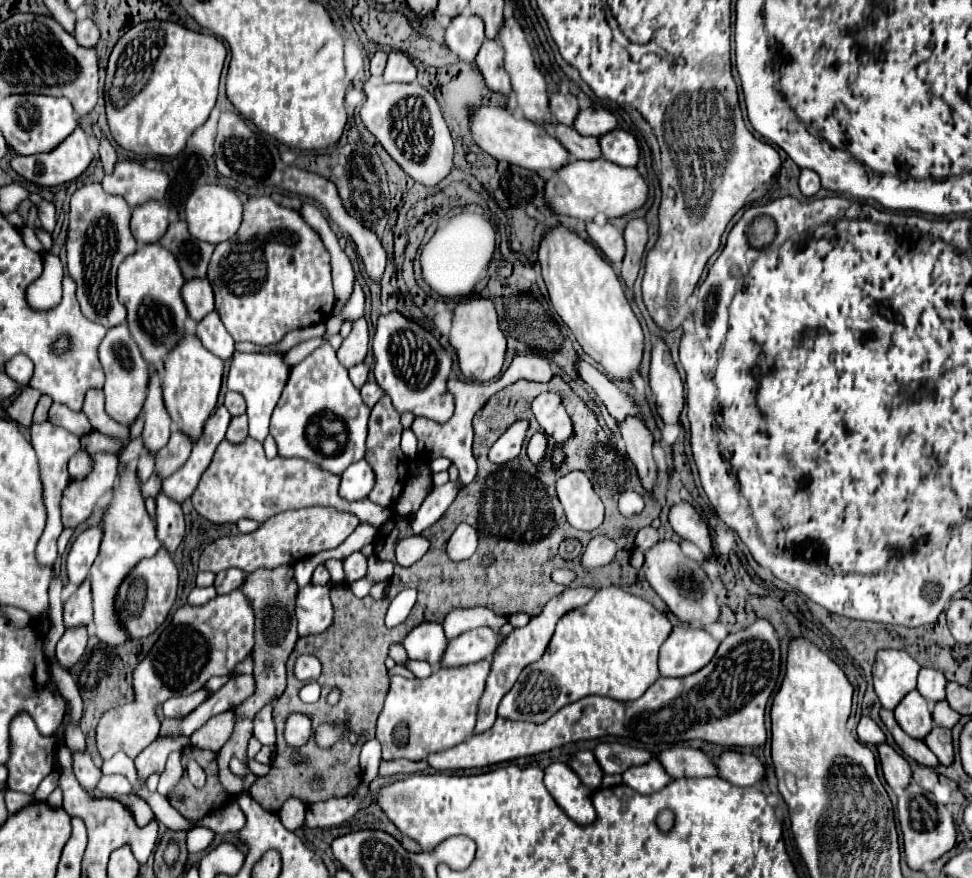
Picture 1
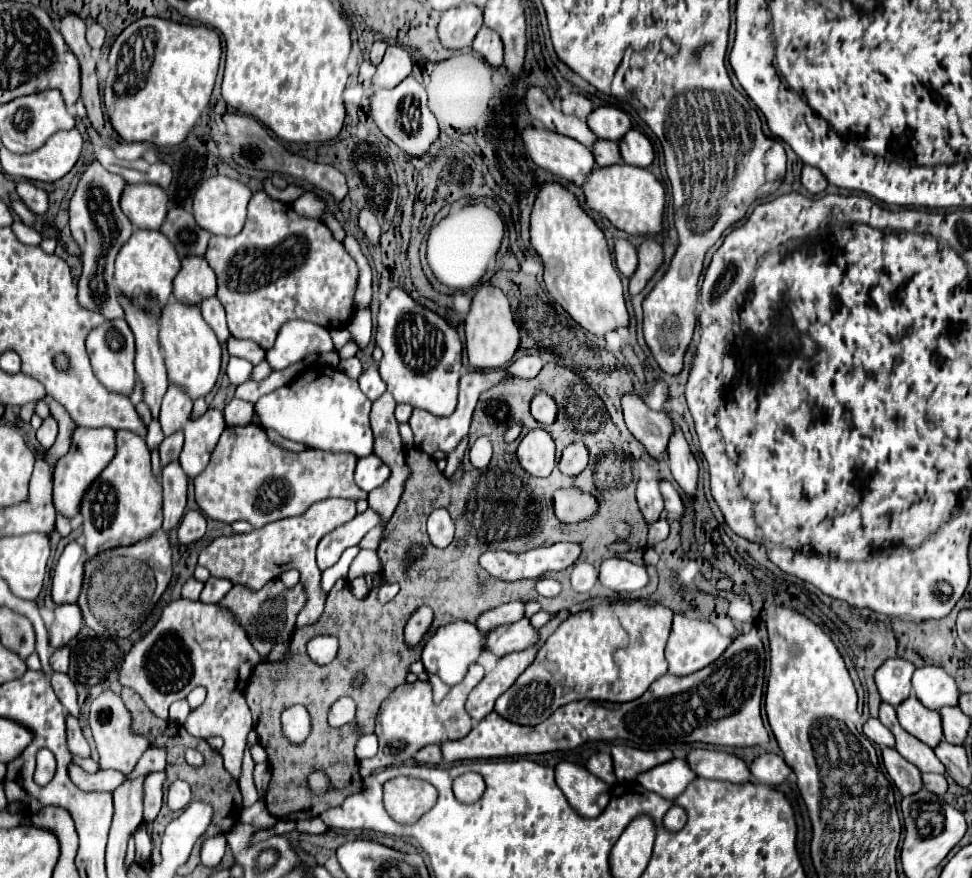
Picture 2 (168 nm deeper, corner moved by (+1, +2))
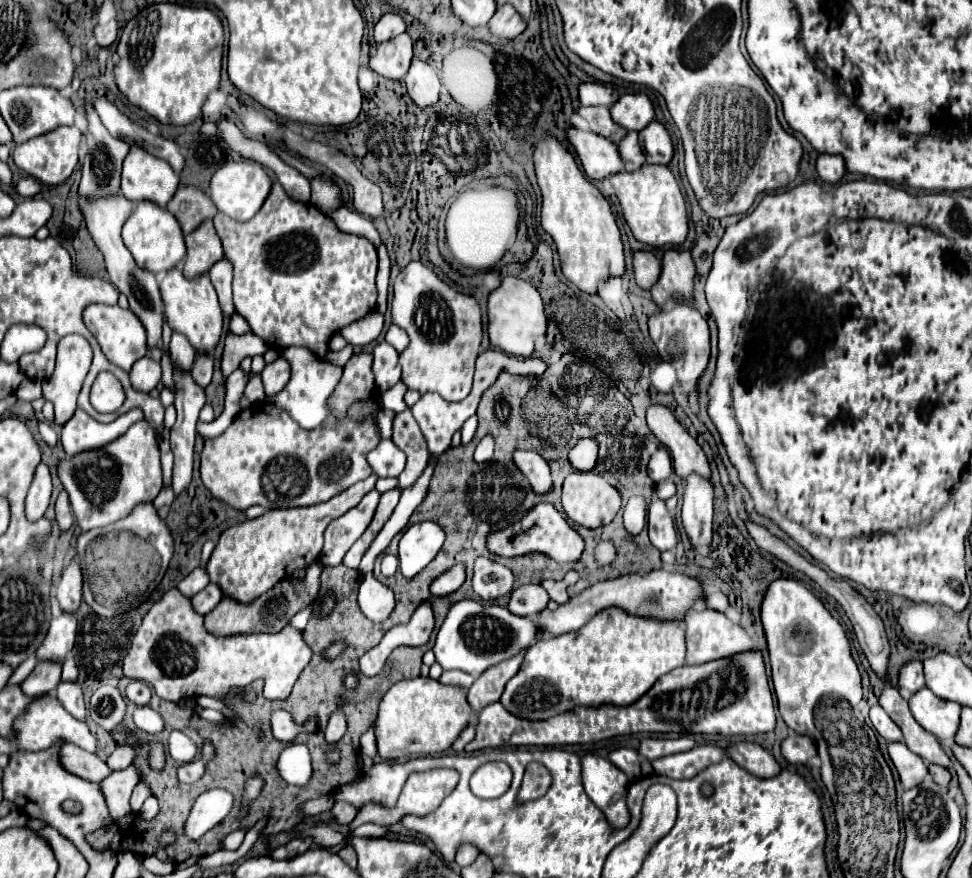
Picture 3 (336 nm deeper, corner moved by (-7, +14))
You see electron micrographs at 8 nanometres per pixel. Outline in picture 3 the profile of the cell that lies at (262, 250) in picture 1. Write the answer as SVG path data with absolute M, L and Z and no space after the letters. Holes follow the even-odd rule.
M274 183L260 211L246 223L232 221L218 213L214 229L222 241L224 257L234 267L234 307L270 347L306 347L318 359L330 351L330 337L352 321L362 319L376 307L376 269L378 257L374 245L358 235L342 233L336 223L318 211L312 203L300 203L288 197L280 183Z

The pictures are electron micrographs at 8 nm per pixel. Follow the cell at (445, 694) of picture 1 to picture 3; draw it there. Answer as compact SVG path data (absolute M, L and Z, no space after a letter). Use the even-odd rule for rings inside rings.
M430 677L404 679L388 689L380 701L376 719L378 755L382 759L400 759L406 755L438 755L450 749L452 741L474 721L474 711L466 699L464 687L450 687Z

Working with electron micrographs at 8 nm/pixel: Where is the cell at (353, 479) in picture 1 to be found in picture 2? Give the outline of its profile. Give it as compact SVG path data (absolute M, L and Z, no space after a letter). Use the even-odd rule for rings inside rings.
M368 455L368 457L362 457L358 459L358 465L356 465L356 485L370 493L374 491L376 487L384 485L390 477L390 469L384 461L380 461L380 457L376 455Z

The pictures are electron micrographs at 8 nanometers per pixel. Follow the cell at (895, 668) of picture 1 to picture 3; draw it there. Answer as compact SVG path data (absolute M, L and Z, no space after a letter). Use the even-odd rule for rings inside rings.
M912 659L908 663L904 663L898 671L898 689L904 695L912 695L918 689L924 687L924 673L922 673L922 663Z

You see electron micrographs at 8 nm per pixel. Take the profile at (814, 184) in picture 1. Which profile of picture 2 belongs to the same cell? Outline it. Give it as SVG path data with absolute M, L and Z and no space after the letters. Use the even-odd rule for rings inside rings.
M804 165L802 169L802 185L810 191L810 193L820 193L826 189L828 181L824 177L824 173L816 167L810 167L810 165Z

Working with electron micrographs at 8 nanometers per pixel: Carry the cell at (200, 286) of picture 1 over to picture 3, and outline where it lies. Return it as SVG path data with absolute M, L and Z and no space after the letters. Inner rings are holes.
M208 221L208 225L200 225L200 229L192 233L192 237L184 237L184 239L188 253L182 265L182 273L186 279L194 279L208 273L208 269L224 257L212 221Z

